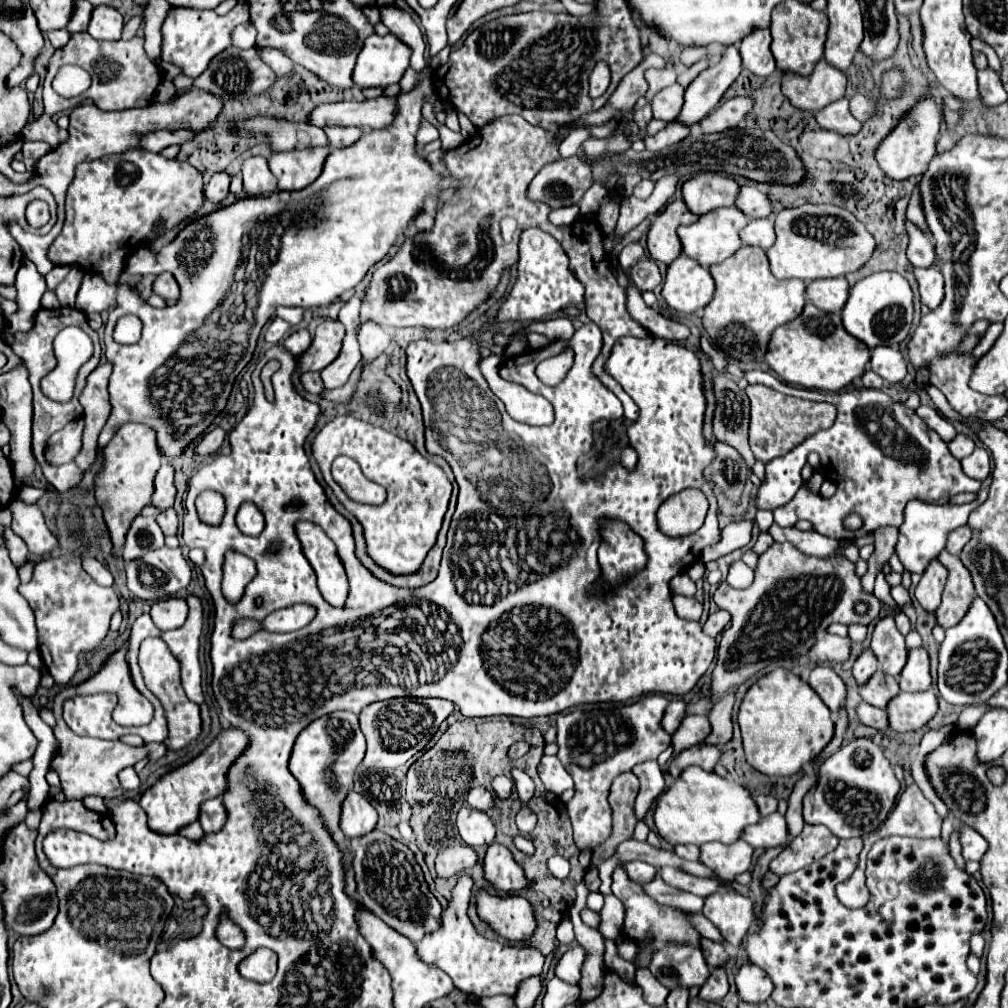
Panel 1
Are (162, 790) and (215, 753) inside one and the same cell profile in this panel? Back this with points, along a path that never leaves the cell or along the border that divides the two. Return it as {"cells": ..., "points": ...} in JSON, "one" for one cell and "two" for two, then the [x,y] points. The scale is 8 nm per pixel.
{"cells":"one","points":[[166,783]]}

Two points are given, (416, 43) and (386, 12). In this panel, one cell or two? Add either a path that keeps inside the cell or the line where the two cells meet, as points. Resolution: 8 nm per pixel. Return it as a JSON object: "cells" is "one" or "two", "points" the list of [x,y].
{"cells":"one","points":[[404,28]]}

